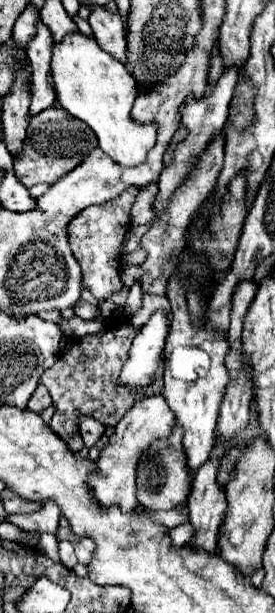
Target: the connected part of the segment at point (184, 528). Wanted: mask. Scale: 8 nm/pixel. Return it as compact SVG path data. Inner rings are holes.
M183 523L183 525L175 527L175 529L171 529L173 545L183 545L185 541L191 541L193 535L195 535L193 531L195 531L195 529L193 529L193 525L189 525L189 523Z

